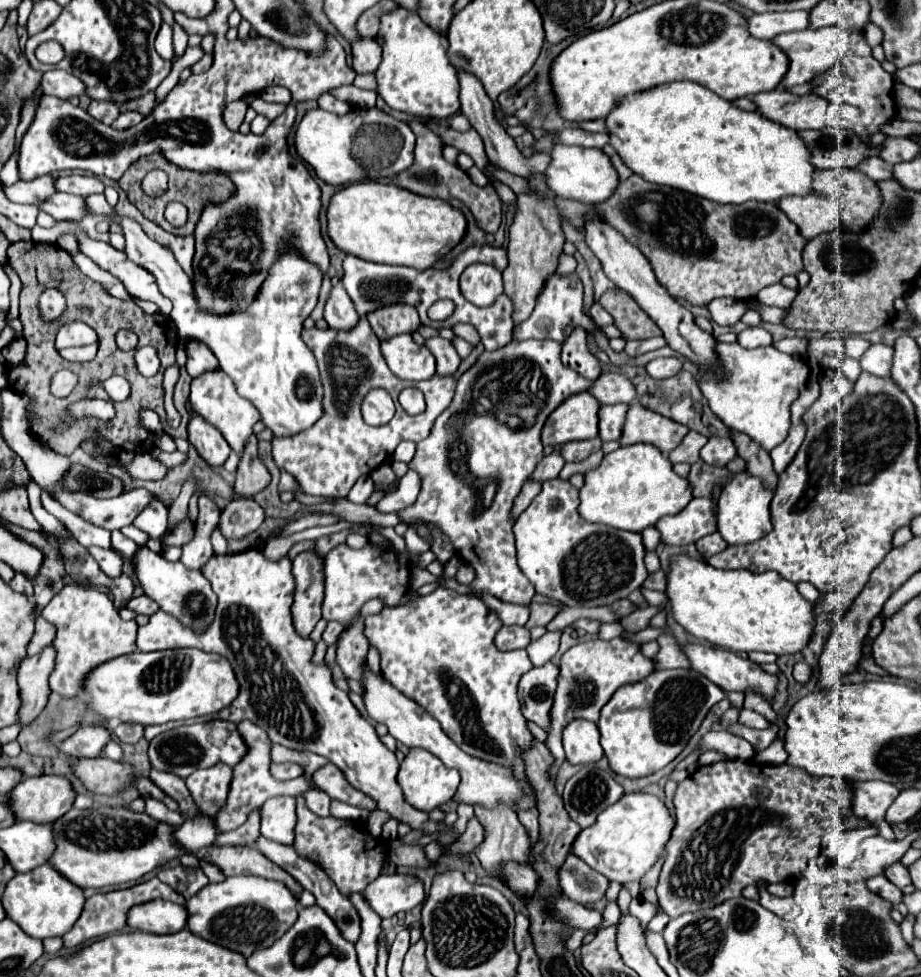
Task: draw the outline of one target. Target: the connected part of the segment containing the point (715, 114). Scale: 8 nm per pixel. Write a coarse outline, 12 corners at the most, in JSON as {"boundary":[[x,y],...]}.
{"boundary":[[693,82],[623,100],[609,144],[719,204],[807,196],[797,130]]}

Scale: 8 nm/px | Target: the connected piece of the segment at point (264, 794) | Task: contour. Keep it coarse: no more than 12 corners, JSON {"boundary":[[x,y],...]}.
{"boundary":[[237,726],[249,752],[233,766],[219,832],[239,828],[273,796],[299,796],[309,778],[277,782],[263,728]]}

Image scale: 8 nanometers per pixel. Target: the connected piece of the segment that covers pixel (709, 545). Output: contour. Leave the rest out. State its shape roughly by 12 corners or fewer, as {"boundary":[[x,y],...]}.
{"boundary":[[719,532],[697,540],[697,550],[703,560],[727,548]]}

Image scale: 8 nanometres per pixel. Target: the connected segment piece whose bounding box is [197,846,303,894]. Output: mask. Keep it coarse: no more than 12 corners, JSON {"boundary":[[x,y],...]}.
{"boundary":[[207,846],[199,858],[225,876],[253,874],[283,882],[293,894],[301,884],[257,848]]}

